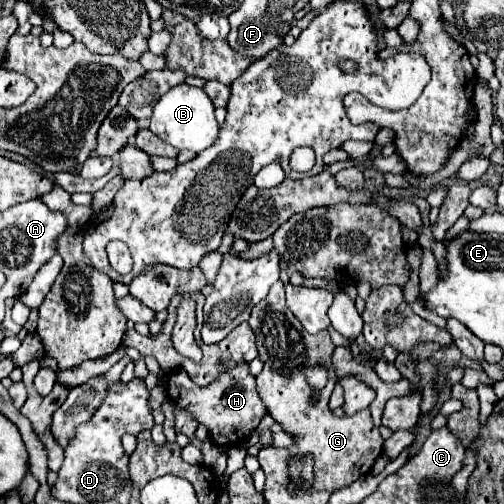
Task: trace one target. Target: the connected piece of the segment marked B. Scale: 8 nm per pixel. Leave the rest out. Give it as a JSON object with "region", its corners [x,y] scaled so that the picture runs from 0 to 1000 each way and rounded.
{"region":[[[361,165],[337,177],[337,185],[329,185],[306,208],[306,224],[298,232],[298,260],[349,296],[373,296],[381,304],[397,304],[429,284],[437,248],[425,232],[425,208],[417,192],[405,185],[405,177],[373,173],[369,165]]]}

